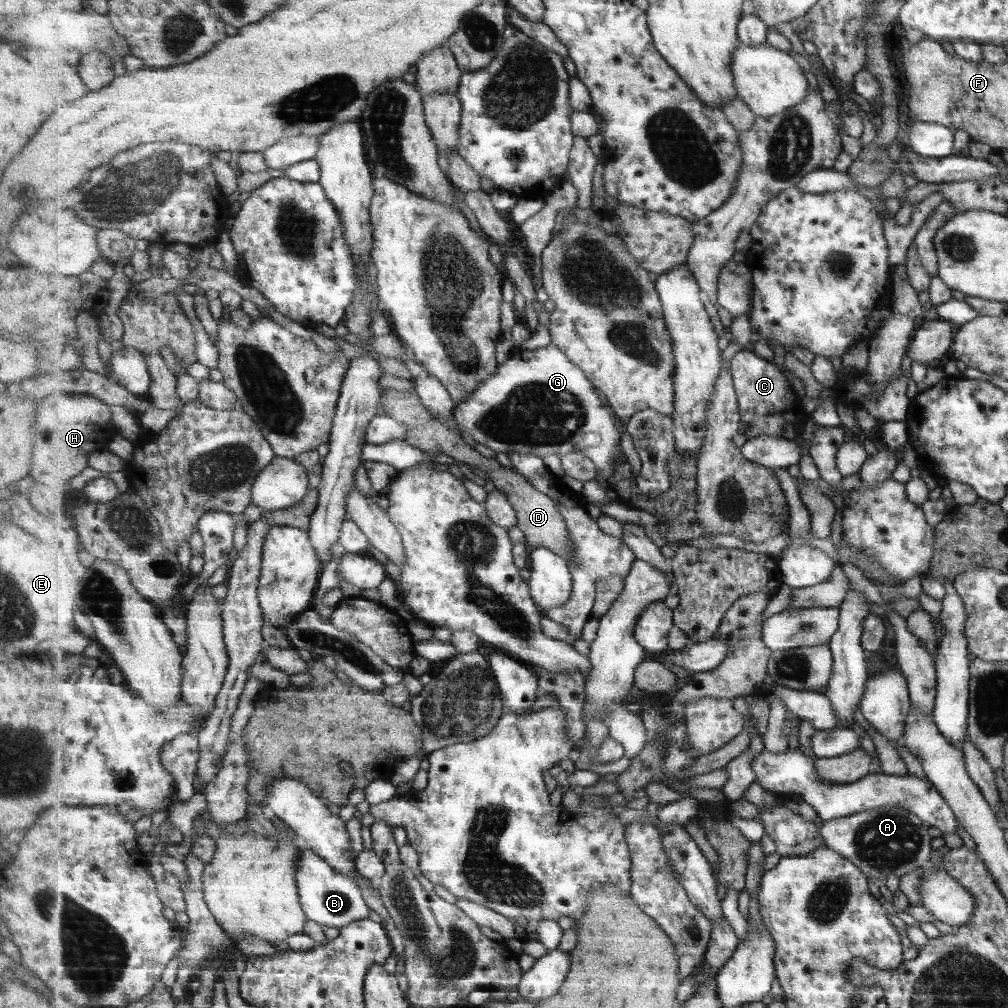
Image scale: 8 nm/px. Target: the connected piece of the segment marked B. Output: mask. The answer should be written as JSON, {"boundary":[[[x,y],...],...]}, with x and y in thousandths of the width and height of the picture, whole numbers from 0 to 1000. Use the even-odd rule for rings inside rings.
{"boundary":[[[299,838],[299,851],[294,855],[294,874],[298,882],[299,899],[307,913],[319,921],[339,922],[366,909],[366,901],[358,881],[344,867],[336,867],[322,852]]]}

